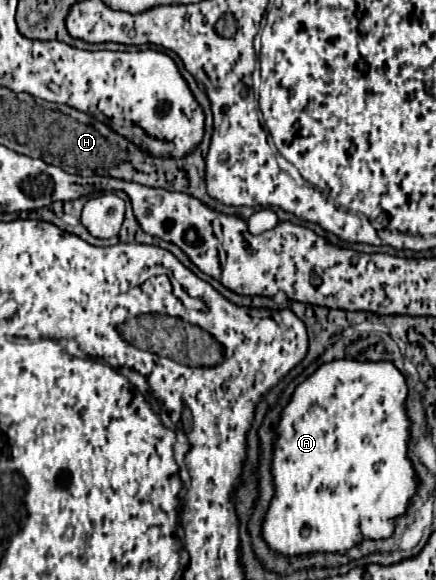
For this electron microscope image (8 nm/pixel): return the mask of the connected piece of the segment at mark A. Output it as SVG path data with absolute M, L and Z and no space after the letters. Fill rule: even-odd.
M335 359L331 363L323 363L315 373L311 373L303 383L299 383L289 399L289 403L281 411L279 425L275 425L275 449L273 449L273 483L275 483L275 495L265 511L263 525L261 525L261 537L269 545L271 551L285 555L285 557L299 557L299 555L315 555L315 553L347 553L355 545L361 545L363 541L379 541L393 535L397 519L407 513L407 507L417 493L419 479L415 473L415 465L409 457L409 433L411 433L411 419L407 415L407 377L395 367L391 361L357 361L357 359ZM351 381L363 381L363 411L359 411L359 397L355 397L355 403L351 399L349 385Z

